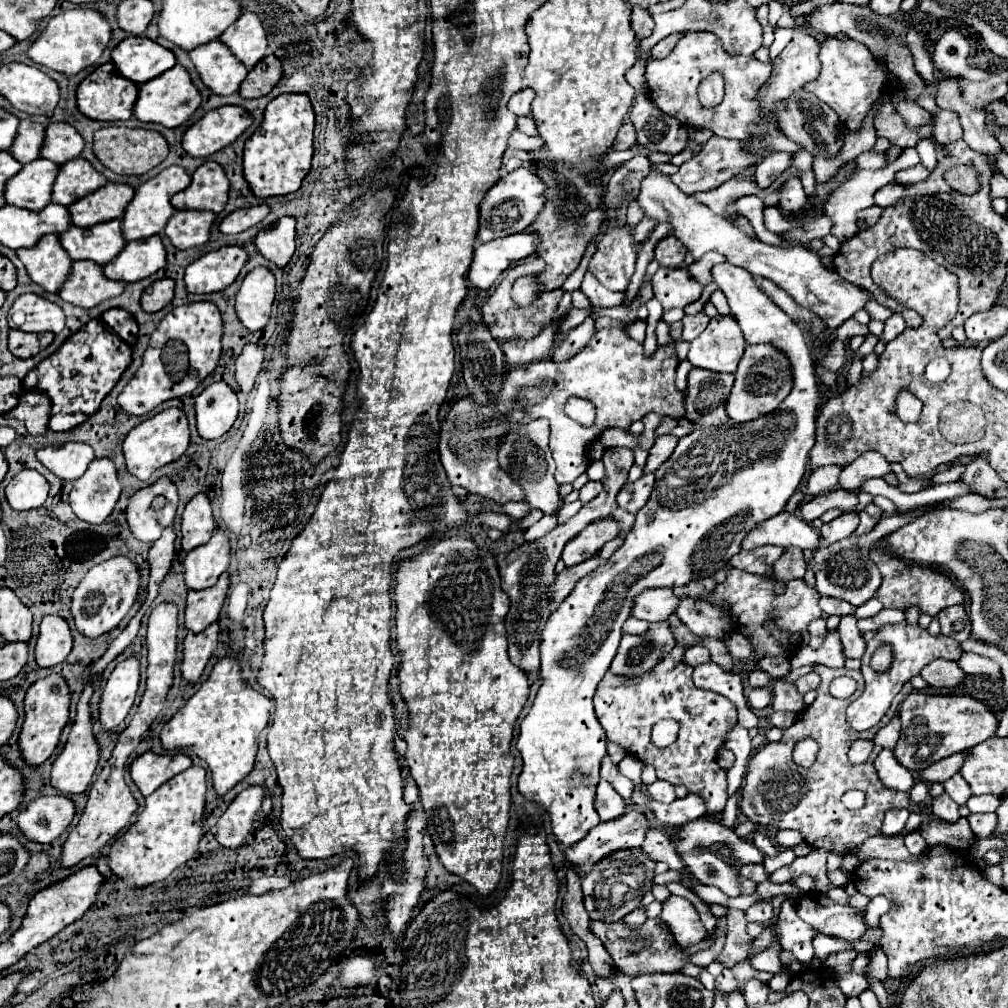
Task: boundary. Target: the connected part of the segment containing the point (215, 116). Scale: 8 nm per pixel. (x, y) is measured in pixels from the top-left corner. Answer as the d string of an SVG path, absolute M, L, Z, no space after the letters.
M222 106L210 110L186 130L182 148L194 158L206 158L230 146L250 124L252 116L240 106Z

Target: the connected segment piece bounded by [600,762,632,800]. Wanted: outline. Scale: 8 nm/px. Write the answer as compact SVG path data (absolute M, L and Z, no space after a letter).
M602 762L600 774L602 774L602 778L606 776L608 782L612 782L614 790L616 790L624 800L630 800L630 796L632 796L632 782L630 782L626 776L622 776L620 772L610 772L610 774L606 774L606 772L604 772L604 762Z

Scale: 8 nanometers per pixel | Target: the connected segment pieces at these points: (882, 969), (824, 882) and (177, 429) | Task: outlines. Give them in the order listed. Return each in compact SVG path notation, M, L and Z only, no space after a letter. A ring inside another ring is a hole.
M878 948L878 956L872 956L872 962L868 964L868 968L864 970L864 974L868 978L874 978L878 982L886 982L888 980L888 968L886 968L886 956L884 952Z
M810 850L810 854L800 856L792 864L780 868L776 874L770 876L770 880L776 882L776 884L782 884L782 882L788 882L790 878L796 878L800 874L810 874L814 878L814 882L816 882L818 892L826 894L832 900L838 900L842 904L848 904L848 895L853 896L858 892L854 886L854 882L849 882L845 888L836 888L828 880L826 858L828 858L828 852L826 850ZM844 889L846 892L844 892Z
M168 408L158 412L156 416L140 422L136 428L130 430L126 436L122 450L124 450L124 460L126 468L132 476L140 480L148 480L150 474L174 460L178 460L190 444L190 430L188 430L188 420L186 414L180 408Z

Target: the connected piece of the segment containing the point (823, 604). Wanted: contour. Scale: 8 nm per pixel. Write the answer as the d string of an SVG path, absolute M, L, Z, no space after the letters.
M820 598L820 608L826 614L836 614L836 616L848 616L848 614L854 614L856 610L852 604L838 598Z

